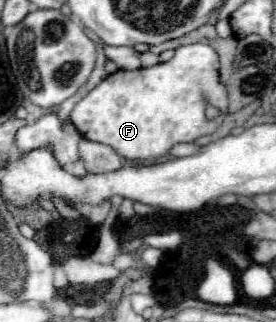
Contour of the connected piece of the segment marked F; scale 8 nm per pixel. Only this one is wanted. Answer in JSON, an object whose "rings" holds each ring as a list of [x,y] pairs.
{"rings":[[[193,43],[179,47],[167,63],[107,75],[73,107],[69,117],[85,139],[113,147],[129,161],[153,161],[177,143],[213,133],[225,115],[227,91],[219,81],[217,53],[207,43]]]}

